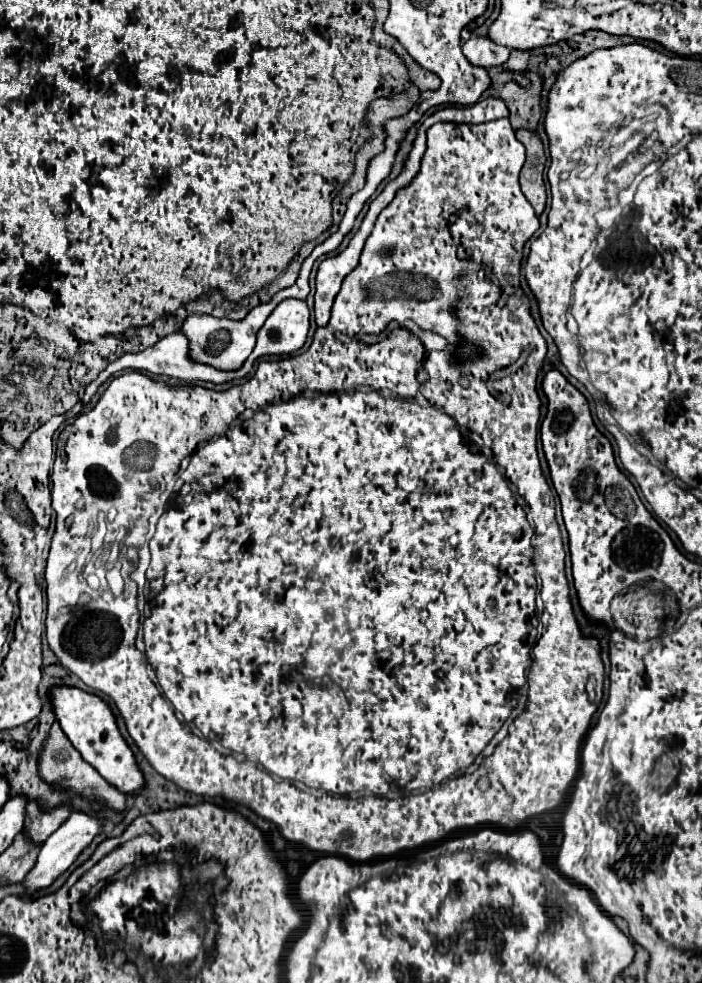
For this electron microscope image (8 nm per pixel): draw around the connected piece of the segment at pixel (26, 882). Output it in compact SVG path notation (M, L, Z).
M71 813L67 817L67 821L43 843L39 857L33 865L33 869L27 873L27 877L23 879L23 887L25 887L25 899L29 899L35 891L49 887L63 871L69 869L69 865L77 859L77 855L91 843L91 839L99 833L99 819L91 813Z

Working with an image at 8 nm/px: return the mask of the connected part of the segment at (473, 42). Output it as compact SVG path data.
M487 37L469 39L463 45L463 55L467 57L467 61L471 65L483 67L483 69L501 67L509 59L509 51L511 49L503 49L499 45L491 45L491 41L487 41Z

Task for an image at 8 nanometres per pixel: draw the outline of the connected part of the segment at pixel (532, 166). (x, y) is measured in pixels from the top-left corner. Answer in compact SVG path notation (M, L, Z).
M519 129L515 135L527 149L527 161L519 175L521 191L527 197L527 201L531 201L535 215L539 217L545 209L545 199L547 199L545 185L543 185L543 167L547 159L543 151L543 143L535 133L527 133L527 129Z

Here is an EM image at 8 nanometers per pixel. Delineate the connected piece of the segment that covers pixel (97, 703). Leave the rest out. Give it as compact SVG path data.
M53 687L49 695L63 733L67 735L71 745L81 753L81 757L121 793L139 793L145 787L145 777L133 757L133 751L119 733L111 707L101 697L81 691L77 687Z

